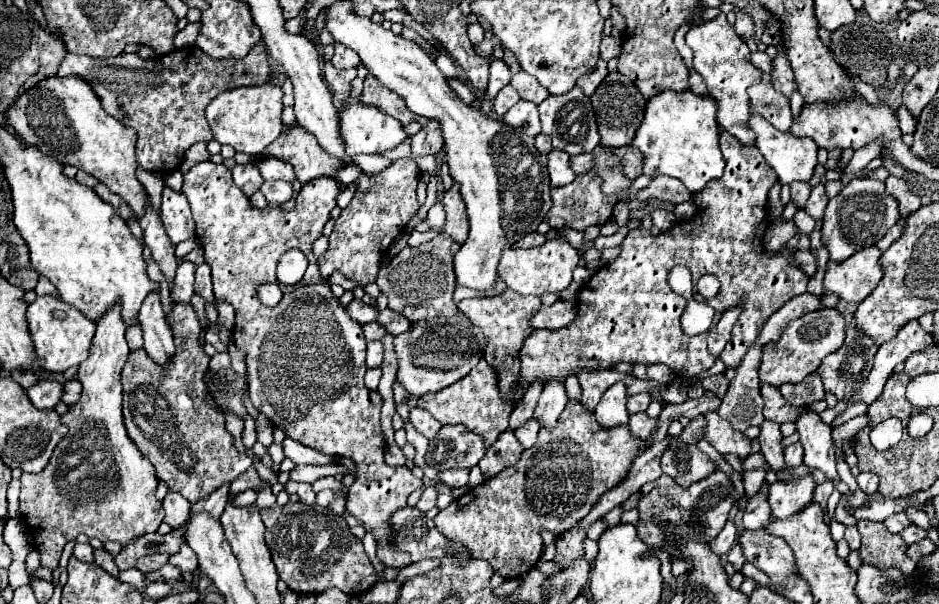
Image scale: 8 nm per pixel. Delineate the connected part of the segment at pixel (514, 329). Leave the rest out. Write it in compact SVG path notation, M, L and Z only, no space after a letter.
M506 290L502 294L496 296L488 296L488 298L472 298L472 300L464 300L458 304L460 312L466 314L476 326L482 326L488 346L486 346L486 354L484 360L494 366L494 370L498 370L498 378L500 378L500 390L504 398L510 398L510 390L514 390L514 378L518 378L518 350L522 348L522 338L526 338L526 334L530 334L530 318L534 316L534 312L538 312L542 306L540 298L526 298L514 290Z

